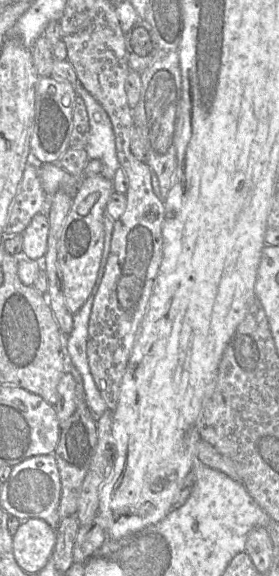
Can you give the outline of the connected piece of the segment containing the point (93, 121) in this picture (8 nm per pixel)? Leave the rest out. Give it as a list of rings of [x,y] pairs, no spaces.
[[[80,81],[72,84],[76,94],[85,103],[89,118],[89,138],[86,151],[89,159],[102,162],[101,175],[113,181],[115,173],[121,167],[116,153],[115,135],[111,120],[102,106],[82,86]]]

